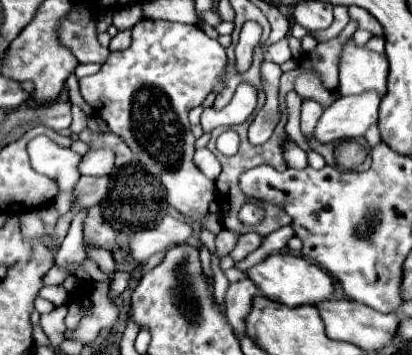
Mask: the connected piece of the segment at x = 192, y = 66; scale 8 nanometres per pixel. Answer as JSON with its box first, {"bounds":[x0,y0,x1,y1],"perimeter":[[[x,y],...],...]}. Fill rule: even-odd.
{"bounds":[79,18,229,308],"perimeter":[[[143,18],[131,30],[133,44],[123,52],[109,54],[107,62],[95,76],[79,80],[81,94],[93,112],[103,118],[109,130],[123,138],[133,150],[137,160],[153,174],[157,174],[167,188],[167,202],[185,218],[199,224],[199,240],[211,252],[211,270],[215,298],[225,308],[223,296],[229,286],[215,250],[215,234],[205,228],[209,216],[209,202],[215,198],[215,182],[209,180],[195,164],[195,136],[191,132],[187,114],[191,108],[201,106],[207,94],[213,90],[217,76],[227,64],[225,48],[209,38],[195,24],[177,24],[167,20]],[[160,89],[163,96],[147,96]]]}

